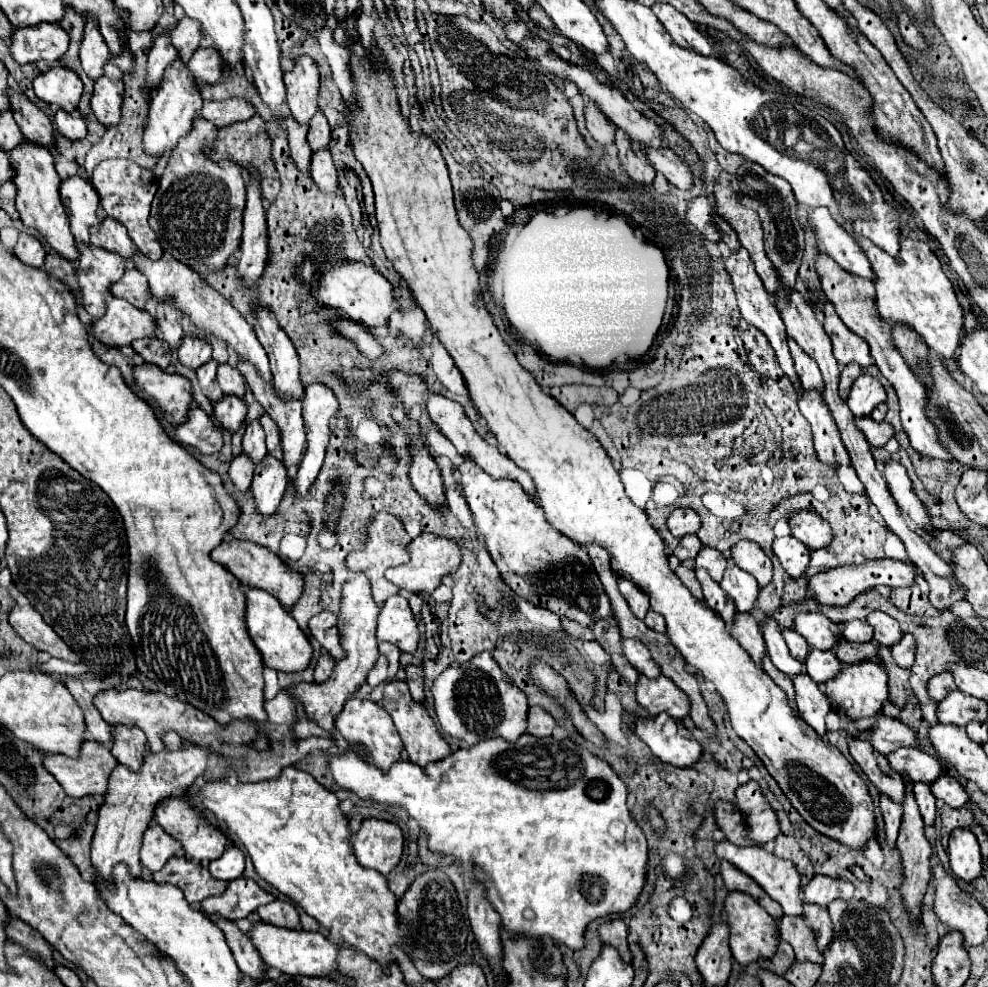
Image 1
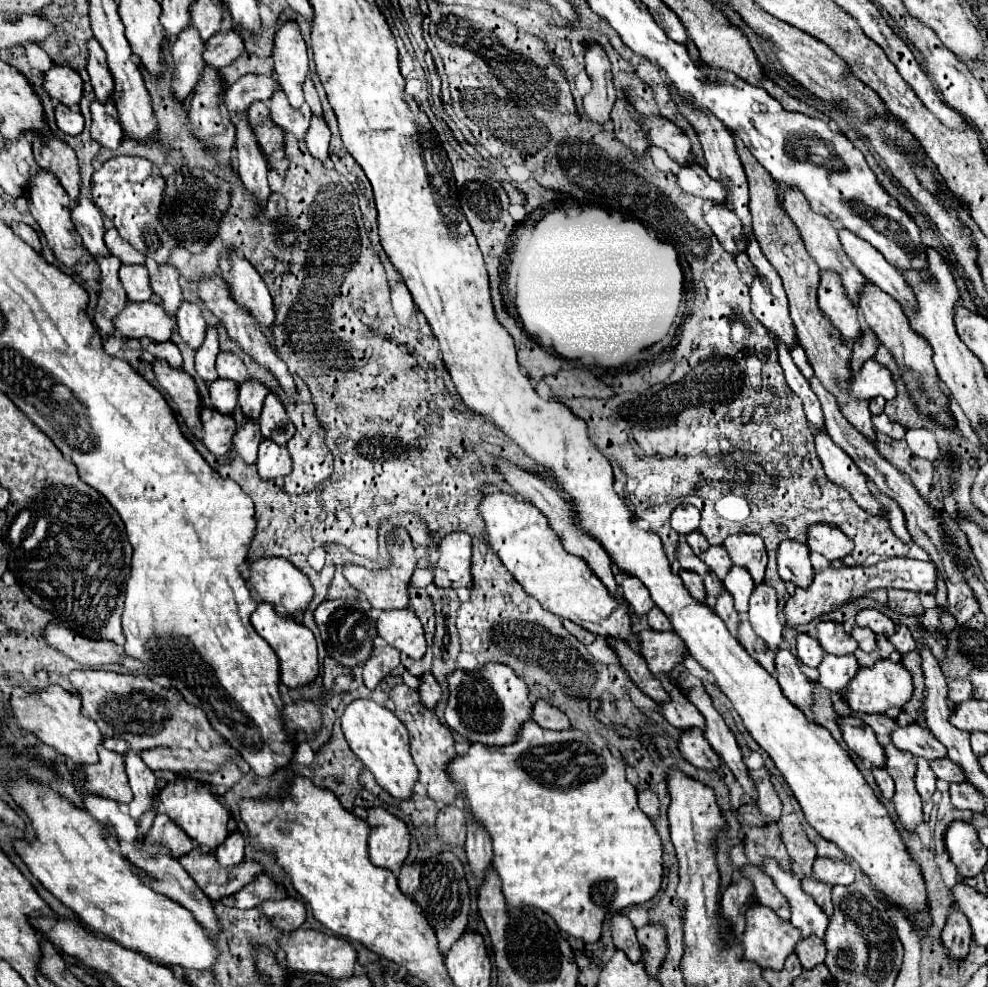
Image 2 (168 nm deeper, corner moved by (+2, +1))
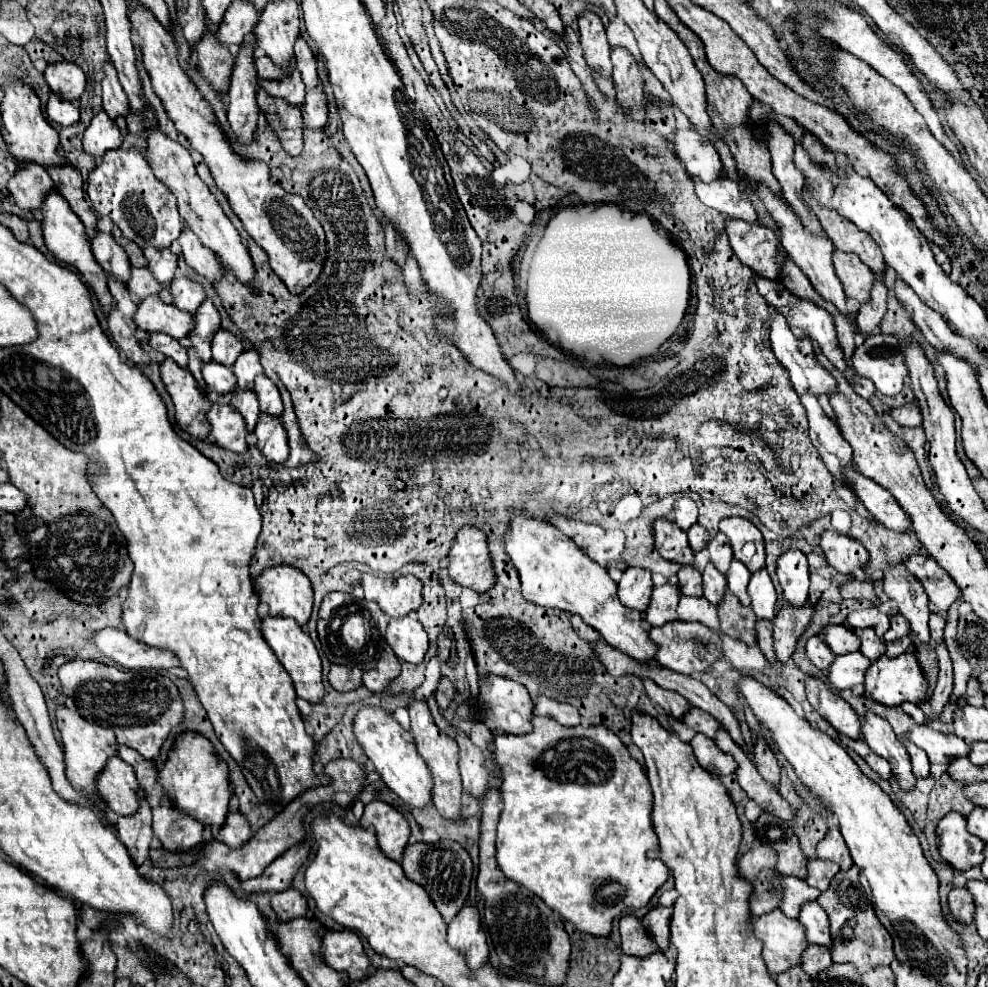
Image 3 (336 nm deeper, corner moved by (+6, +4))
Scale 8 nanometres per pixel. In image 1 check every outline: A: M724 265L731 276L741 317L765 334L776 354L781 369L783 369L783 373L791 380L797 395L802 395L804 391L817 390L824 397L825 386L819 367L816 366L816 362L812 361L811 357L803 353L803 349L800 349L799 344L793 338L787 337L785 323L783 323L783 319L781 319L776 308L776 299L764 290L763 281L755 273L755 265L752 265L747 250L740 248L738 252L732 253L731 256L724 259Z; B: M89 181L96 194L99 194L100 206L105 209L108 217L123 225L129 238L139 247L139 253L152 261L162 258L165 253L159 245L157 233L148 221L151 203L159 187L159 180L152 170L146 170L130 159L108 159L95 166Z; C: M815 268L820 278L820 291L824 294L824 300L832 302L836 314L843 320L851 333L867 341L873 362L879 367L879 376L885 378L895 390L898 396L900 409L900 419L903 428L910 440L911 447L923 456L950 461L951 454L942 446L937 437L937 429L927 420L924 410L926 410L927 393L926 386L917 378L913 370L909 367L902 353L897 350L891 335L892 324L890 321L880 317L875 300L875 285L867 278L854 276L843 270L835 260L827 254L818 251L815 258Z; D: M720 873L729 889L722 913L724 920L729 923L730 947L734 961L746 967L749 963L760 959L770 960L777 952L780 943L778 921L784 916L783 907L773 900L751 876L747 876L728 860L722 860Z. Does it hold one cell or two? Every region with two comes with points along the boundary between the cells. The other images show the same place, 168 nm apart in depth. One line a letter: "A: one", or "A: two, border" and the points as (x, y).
A: two, border (788, 337), (787, 344), (793, 366), (800, 385), (804, 390)
B: one
C: one
D: two, border (729, 891), (738, 890), (750, 895), (777, 921)

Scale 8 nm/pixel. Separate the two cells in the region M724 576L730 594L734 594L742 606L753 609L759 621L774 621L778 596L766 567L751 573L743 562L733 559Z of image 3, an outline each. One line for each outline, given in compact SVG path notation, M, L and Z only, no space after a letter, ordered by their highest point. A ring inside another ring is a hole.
M733 559L728 572L724 574L727 579L730 594L734 594L742 606L750 607L748 585L751 579L751 571L739 560Z
M763 567L751 573L748 585L750 608L759 621L774 621L776 615L777 593L770 574Z

